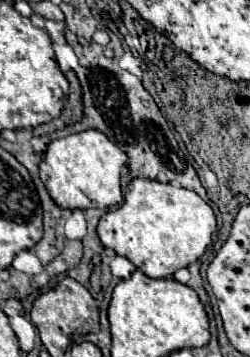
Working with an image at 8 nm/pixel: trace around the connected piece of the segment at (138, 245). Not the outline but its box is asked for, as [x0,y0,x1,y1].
[97,178,217,278]

